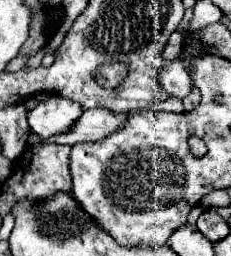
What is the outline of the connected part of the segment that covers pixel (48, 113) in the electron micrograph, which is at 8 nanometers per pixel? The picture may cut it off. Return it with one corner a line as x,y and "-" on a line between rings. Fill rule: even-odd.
50,96
48,100
38,102
28,112
28,126
32,132
40,134
42,138
48,138
54,134
68,132
80,114
82,108
78,102
62,96

